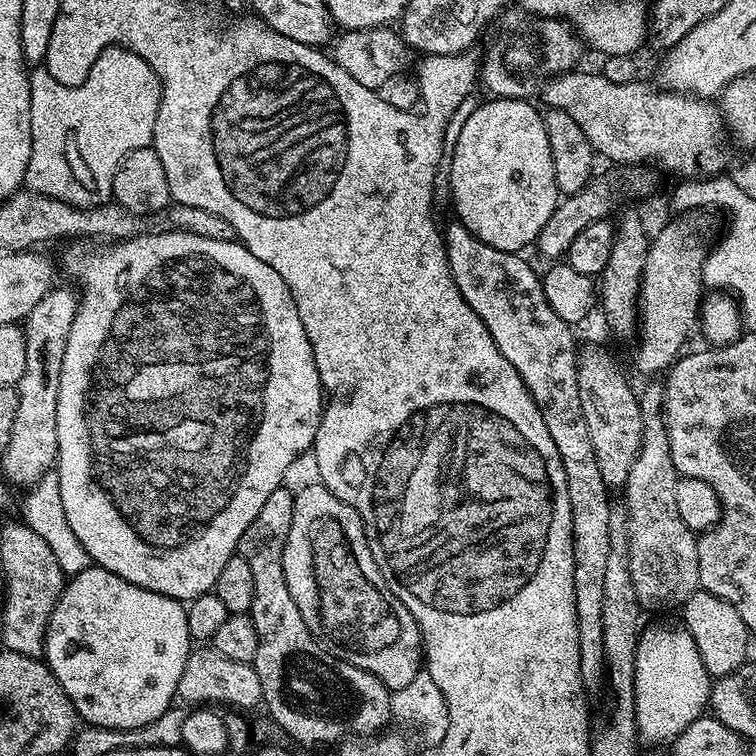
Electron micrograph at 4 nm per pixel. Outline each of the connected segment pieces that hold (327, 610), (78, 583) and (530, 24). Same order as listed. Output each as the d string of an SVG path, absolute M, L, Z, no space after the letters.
M321 483L302 489L295 493L295 497L294 522L290 522L290 534L286 538L286 550L282 554L282 570L286 574L286 586L290 586L290 598L294 598L294 606L298 606L298 614L302 614L306 626L321 644L332 650L340 650L340 647L344 647L343 657L346 662L374 674L374 678L378 678L390 690L409 685L414 676L422 669L422 633L416 624L416 619L410 614L410 610L406 610L406 606L401 600L394 598L390 586L386 586L386 578L382 578L382 570L378 570L378 562L374 562L374 554L370 554L362 518L349 504L342 502L342 498L335 496Z
M89 566L67 581L50 614L43 659L74 702L77 717L93 728L134 730L162 718L177 699L178 678L194 642L186 630L186 607L181 601L126 582L105 568Z
M508 10L503 13L499 21L500 33L492 40L488 53L482 56L480 64L479 83L488 87L487 95L502 100L528 100L532 95L537 95L538 88L532 83L535 80L547 82L555 77L561 76L564 72L571 72L577 67L580 60L580 48L582 41L567 20L557 20L547 16L533 16L531 12L523 10Z

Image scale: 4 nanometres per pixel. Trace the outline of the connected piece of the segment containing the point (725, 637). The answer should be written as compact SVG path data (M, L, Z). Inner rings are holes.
M697 590L690 594L688 600L682 605L682 611L684 611L683 626L693 635L702 662L712 678L729 676L746 663L749 659L748 636L750 636L750 630L746 626L746 622L742 622L738 610L734 610L734 606L730 606L730 602L709 592Z

